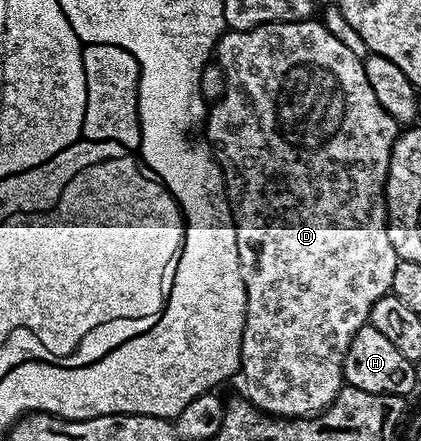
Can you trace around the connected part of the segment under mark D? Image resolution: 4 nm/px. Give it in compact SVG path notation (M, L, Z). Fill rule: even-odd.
M313 18L310 20L299 20L298 22L282 22L281 24L257 24L255 28L242 30L241 32L225 31L224 35L220 37L220 41L216 43L214 60L224 72L226 90L224 91L224 97L215 101L206 112L206 115L208 114L208 124L206 120L206 139L208 145L212 148L212 155L215 156L217 162L220 163L220 173L224 175L224 186L228 189L228 202L232 206L232 224L236 228L236 237L238 238L238 258L240 259L240 269L242 270L242 282L246 286L246 294L248 295L248 301L246 302L246 326L242 334L242 350L240 351L239 375L241 377L244 376L243 395L258 411L266 412L268 415L277 418L307 418L309 416L315 416L316 413L324 411L325 408L329 408L334 402L334 398L346 384L343 374L343 360L347 351L350 350L351 340L360 327L369 323L371 307L374 306L380 298L391 293L392 283L394 282L394 266L398 259L394 245L390 243L388 207L386 206L386 198L384 197L384 187L386 186L388 171L390 170L390 154L392 153L392 147L398 135L398 122L393 116L386 114L386 110L382 110L382 106L378 103L374 89L370 86L370 81L366 79L363 59L361 59L359 55L356 57L356 52L350 45L343 44L330 29L323 28L318 20L319 19Z

